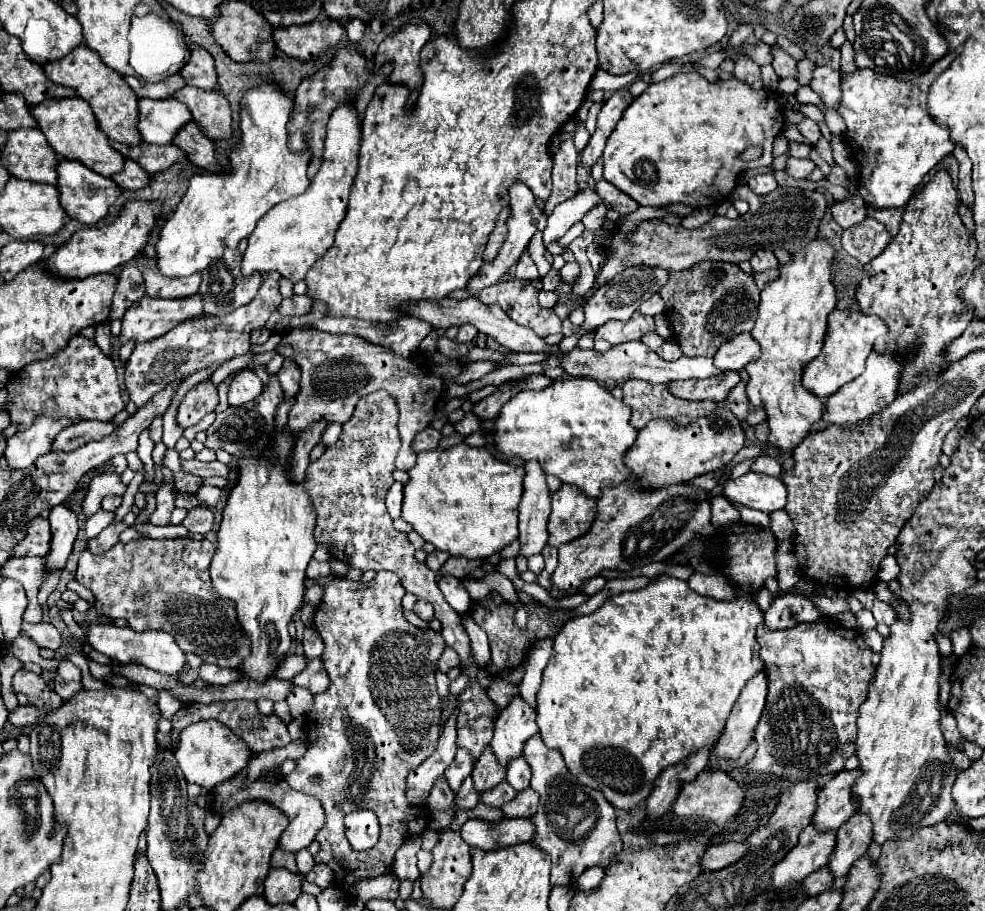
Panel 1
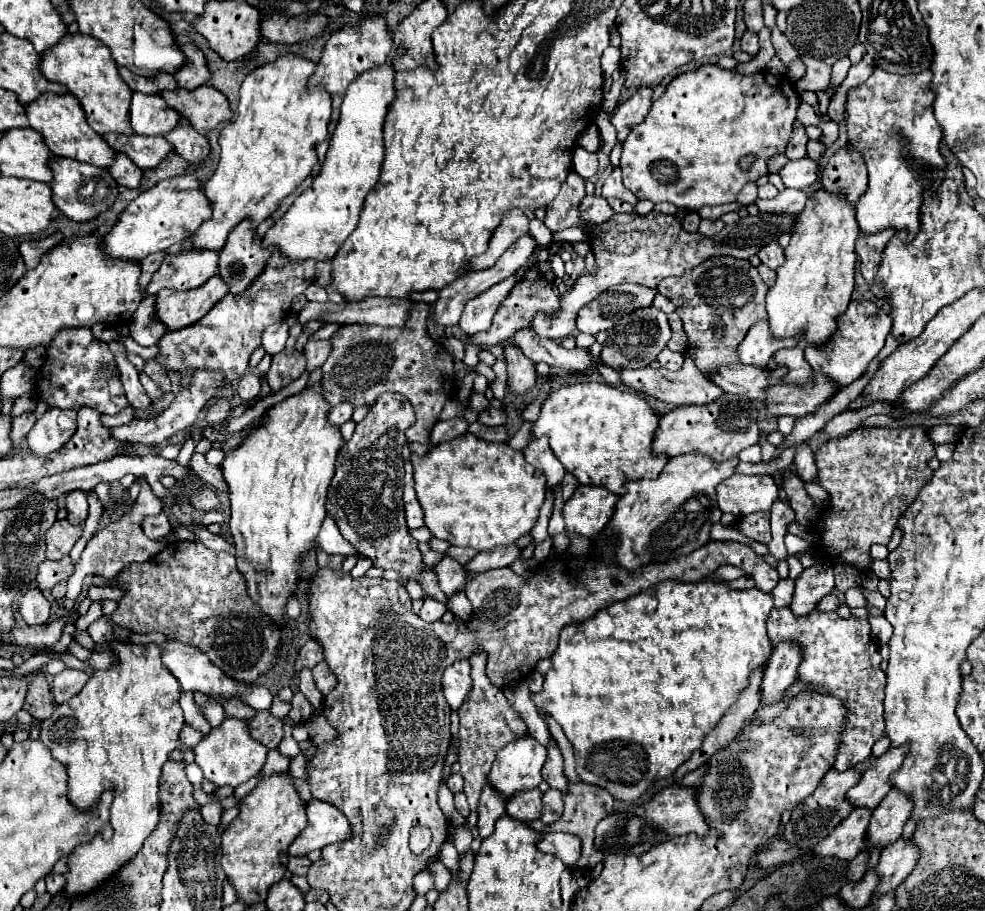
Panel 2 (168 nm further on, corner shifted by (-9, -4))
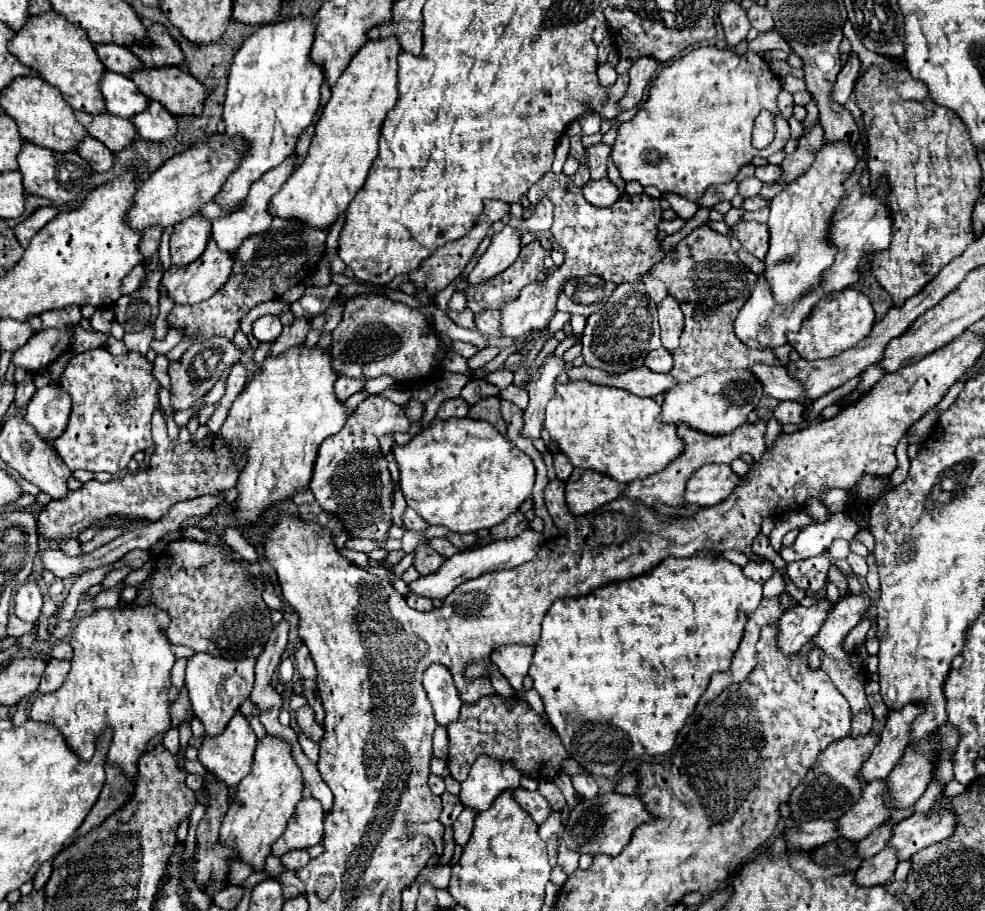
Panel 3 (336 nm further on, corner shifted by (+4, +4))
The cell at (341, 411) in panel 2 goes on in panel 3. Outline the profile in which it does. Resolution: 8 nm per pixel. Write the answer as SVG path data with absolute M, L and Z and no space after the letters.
M340 376L336 382L336 396L346 400L350 398L354 392L360 392L364 388L366 380L364 378L348 378L348 376Z

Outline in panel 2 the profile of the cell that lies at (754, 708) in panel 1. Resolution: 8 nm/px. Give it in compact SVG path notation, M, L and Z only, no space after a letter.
M781 642L763 668L761 678L761 706L779 702L783 692L797 680L797 666L801 662L801 648L795 642Z

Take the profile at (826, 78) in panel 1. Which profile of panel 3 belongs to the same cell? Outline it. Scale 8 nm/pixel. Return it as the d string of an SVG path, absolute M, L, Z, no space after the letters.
M774 30L774 32L762 32L762 34L758 34L756 40L748 42L748 50L750 50L750 52L760 52L760 50L766 52L766 48L782 48L784 52L790 52L790 50L792 50L792 48L786 44L786 40L784 40L776 30Z

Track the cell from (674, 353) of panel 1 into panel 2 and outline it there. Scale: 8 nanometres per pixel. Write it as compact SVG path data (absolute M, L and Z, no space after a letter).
M669 348L661 350L659 356L657 356L657 362L661 368L667 368L667 370L679 370L683 366L683 354L677 354L677 352L671 352Z

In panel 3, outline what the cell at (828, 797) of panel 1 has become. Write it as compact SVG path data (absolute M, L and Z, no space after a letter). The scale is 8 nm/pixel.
M906 704L900 710L890 710L886 718L886 726L880 734L880 744L872 750L870 758L864 762L860 776L870 780L882 780L886 778L892 768L900 762L904 748L910 742L910 726L912 720L920 714L920 704Z

